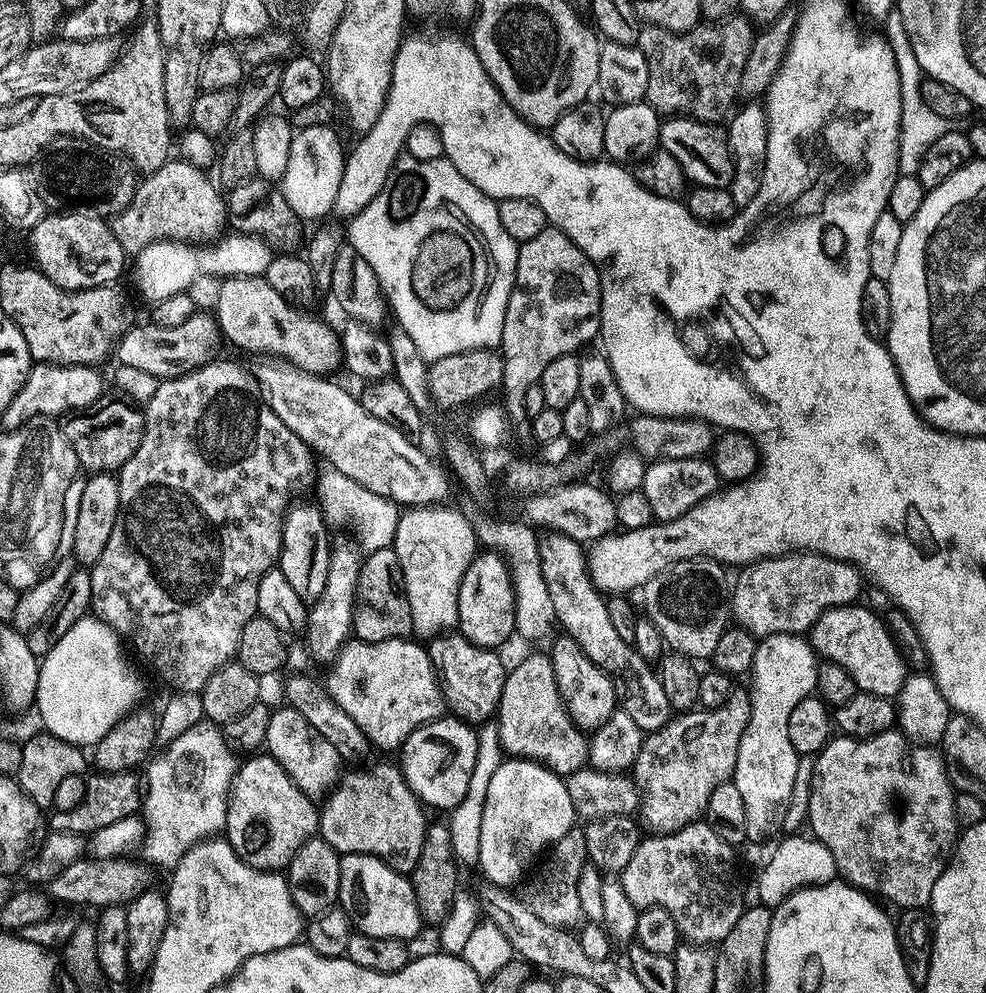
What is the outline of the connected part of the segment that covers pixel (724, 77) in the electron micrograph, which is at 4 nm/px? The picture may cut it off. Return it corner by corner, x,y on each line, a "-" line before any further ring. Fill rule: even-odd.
740,14
719,22
701,22
685,32
662,30
653,24
641,27
635,45
642,50
646,70
650,70
650,78
646,82
646,102
664,118
689,116
691,120
707,124
723,121
723,116
729,115
728,107
738,98
742,66
746,66
746,54
750,54
753,35
753,25

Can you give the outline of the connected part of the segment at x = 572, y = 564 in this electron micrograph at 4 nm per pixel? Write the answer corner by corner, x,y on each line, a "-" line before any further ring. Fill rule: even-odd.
548,530
539,535
539,552
542,564
542,574
547,585
548,593
552,604
554,604
555,621
571,639
580,636
580,628
614,628
611,625
610,614
607,601
600,590
592,581
588,573
586,554
581,550
583,548
579,541
564,535
561,532

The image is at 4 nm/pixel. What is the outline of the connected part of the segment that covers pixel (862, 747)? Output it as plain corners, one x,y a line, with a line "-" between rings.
889,730
863,738
837,735
829,739
814,760
806,823
809,829
812,827
811,835
830,850
839,875
847,883
862,892
893,900
900,910
927,909
931,905
934,882
938,882
944,873
958,839
954,810
956,792
943,755
934,751
931,747
913,743
900,730

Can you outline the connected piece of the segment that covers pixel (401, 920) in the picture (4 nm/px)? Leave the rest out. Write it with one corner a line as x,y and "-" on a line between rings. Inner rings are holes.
343,854
340,858
339,907
352,919
352,927
374,938
394,938
412,942
422,929
420,911
411,879
395,872
386,862
366,854

